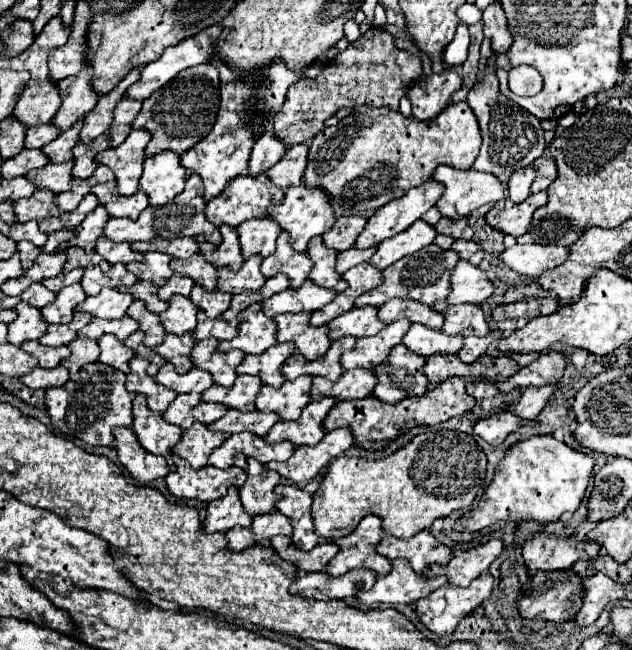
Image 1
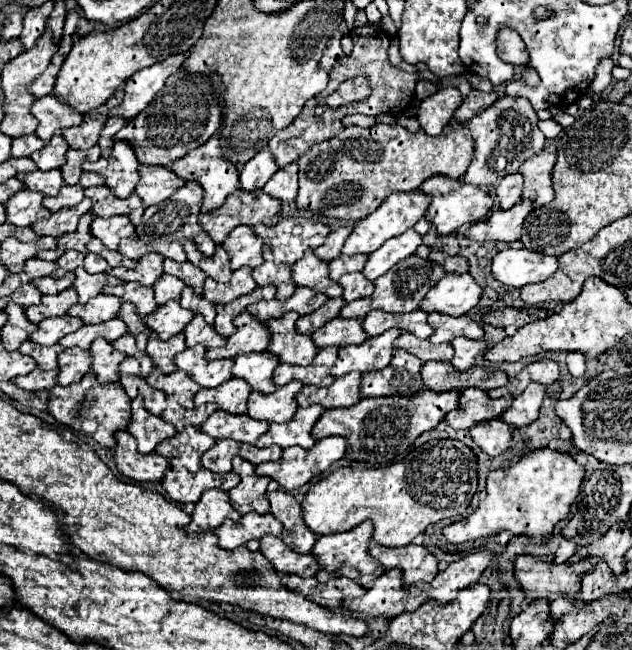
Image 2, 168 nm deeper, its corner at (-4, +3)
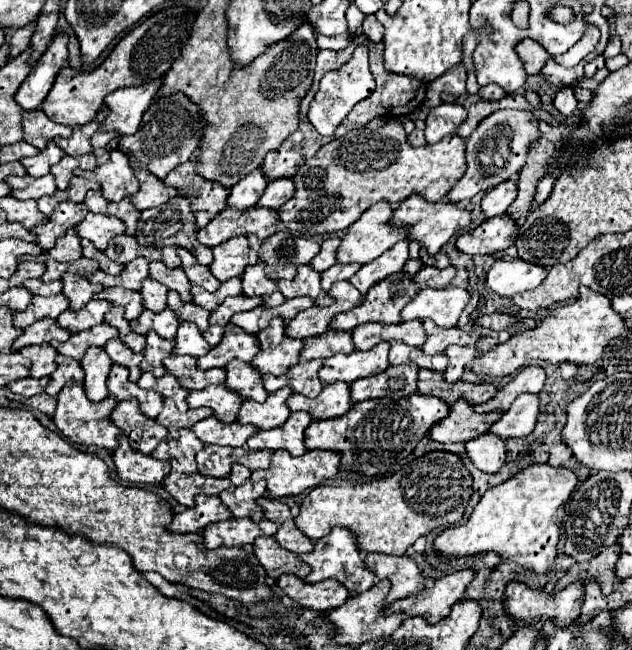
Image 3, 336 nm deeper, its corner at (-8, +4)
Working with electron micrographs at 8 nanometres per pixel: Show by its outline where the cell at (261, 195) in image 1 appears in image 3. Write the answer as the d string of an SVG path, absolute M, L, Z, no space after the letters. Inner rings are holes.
M250 207L250 209L222 209L204 229L198 231L198 241L216 247L230 237L250 235L254 233L258 239L266 239L276 233L278 211L266 207Z

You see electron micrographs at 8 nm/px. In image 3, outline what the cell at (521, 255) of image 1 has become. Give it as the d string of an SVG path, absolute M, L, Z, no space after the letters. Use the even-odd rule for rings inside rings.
M522 259L496 261L488 271L486 283L500 297L514 297L516 293L524 293L538 287L546 279L546 275L546 267Z

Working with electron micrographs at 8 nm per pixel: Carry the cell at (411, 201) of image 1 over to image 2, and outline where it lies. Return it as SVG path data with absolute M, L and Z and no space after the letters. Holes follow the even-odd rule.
M418 190L416 192L410 192L410 194L390 194L380 206L378 210L374 210L370 216L366 216L364 220L360 220L352 234L348 236L348 240L344 242L344 248L342 248L342 254L344 256L354 256L354 254L372 254L374 250L378 250L386 240L394 238L394 236L400 236L404 234L406 230L410 230L426 212L426 206L430 204L430 200L424 198L426 194L420 194Z

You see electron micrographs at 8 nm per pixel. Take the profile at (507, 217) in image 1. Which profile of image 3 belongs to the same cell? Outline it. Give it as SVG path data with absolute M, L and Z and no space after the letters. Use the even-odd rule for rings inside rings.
M510 215L486 219L474 231L468 231L458 237L456 247L468 255L484 255L504 251L516 241L516 221Z

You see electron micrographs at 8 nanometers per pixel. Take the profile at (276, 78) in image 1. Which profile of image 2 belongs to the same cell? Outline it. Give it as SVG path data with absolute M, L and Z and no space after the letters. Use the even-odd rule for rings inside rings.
M218 134L214 138L210 138L210 142L190 150L190 154L186 154L186 158L180 158L178 162L174 162L170 166L170 170L174 170L174 174L178 178L182 178L184 182L198 182L202 186L202 190L204 190L202 212L220 208L224 204L224 200L238 188L238 170L236 170L236 166L230 166L222 158L222 150L218 146Z

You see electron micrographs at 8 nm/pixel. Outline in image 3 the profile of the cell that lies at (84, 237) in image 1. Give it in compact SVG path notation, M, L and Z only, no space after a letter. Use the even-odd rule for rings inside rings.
M70 229L64 237L58 239L58 243L54 245L54 249L50 249L46 253L50 259L56 261L74 261L82 255L82 247L80 247L80 237L76 233L76 229Z

